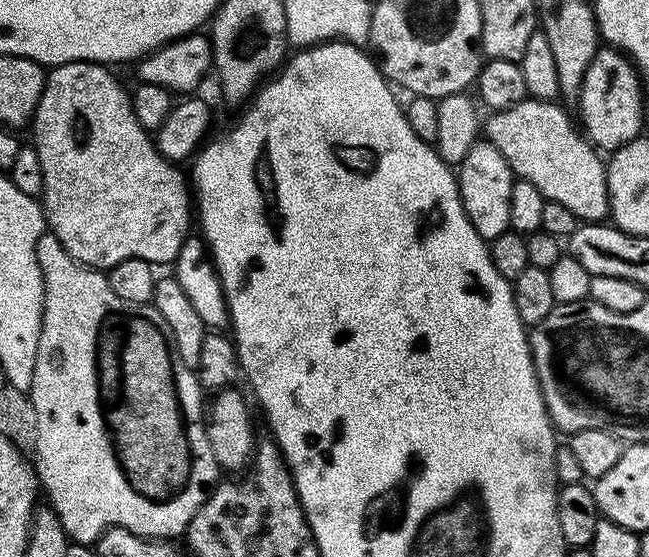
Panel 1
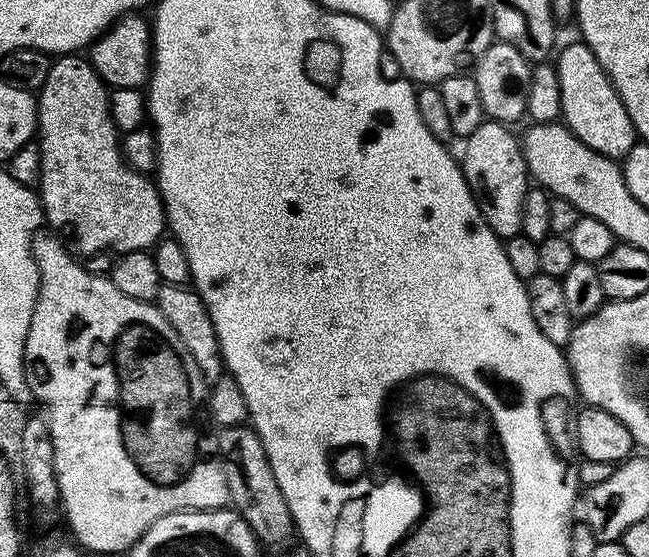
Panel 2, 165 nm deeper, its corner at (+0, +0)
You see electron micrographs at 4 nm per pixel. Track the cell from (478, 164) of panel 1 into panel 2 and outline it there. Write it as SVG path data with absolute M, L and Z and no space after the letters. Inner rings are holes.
M485 119L484 123L474 130L463 141L464 160L462 156L462 167L464 177L472 191L472 197L476 199L476 205L480 207L480 213L486 218L490 230L501 238L521 235L522 226L522 202L526 198L530 187L528 167L524 161L524 149L518 136L512 133L513 129L506 124L499 124L496 120Z

